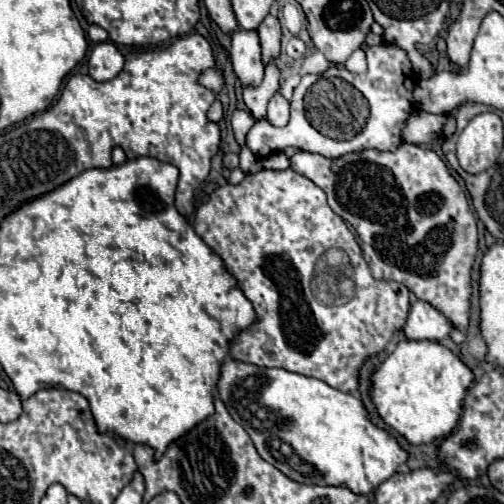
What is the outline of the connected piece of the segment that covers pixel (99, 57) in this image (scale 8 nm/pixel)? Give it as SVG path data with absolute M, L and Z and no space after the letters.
M111 41L97 43L89 55L89 75L95 81L109 81L123 69L123 63L123 55Z

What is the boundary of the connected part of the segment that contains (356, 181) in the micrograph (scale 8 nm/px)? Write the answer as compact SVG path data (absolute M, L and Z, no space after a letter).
M401 143L395 153L365 149L339 159L327 159L315 153L299 151L291 157L291 167L311 179L327 193L331 209L353 225L361 237L363 257L375 279L403 283L419 299L439 309L455 329L467 331L471 317L471 269L479 251L477 219L469 207L465 191L449 173L445 161L431 149L413 143Z

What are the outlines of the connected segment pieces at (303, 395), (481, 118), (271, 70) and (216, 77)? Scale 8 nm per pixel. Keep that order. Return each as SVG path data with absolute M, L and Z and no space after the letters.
M227 361L217 391L229 415L249 433L257 453L293 481L347 487L355 495L371 495L409 459L399 441L369 419L361 399L325 381Z
M477 115L457 139L457 157L467 173L491 167L503 149L503 125L497 115Z
M275 63L265 65L265 77L259 87L243 89L243 101L255 119L265 119L267 103L279 89L279 69Z
M207 69L201 77L199 77L199 83L203 83L205 87L213 89L213 91L221 91L223 89L223 75L217 71L217 69Z

